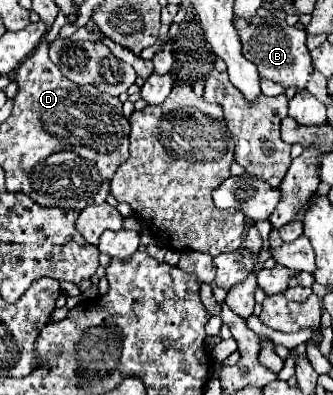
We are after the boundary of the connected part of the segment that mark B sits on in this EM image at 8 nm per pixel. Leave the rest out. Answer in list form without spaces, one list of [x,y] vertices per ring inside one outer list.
[[[250,17],[250,19],[234,19],[238,35],[242,39],[242,53],[246,59],[256,63],[260,75],[264,79],[272,79],[280,83],[284,89],[296,87],[298,91],[306,89],[306,83],[314,71],[310,51],[306,47],[306,31],[298,27],[290,27],[282,17]]]

